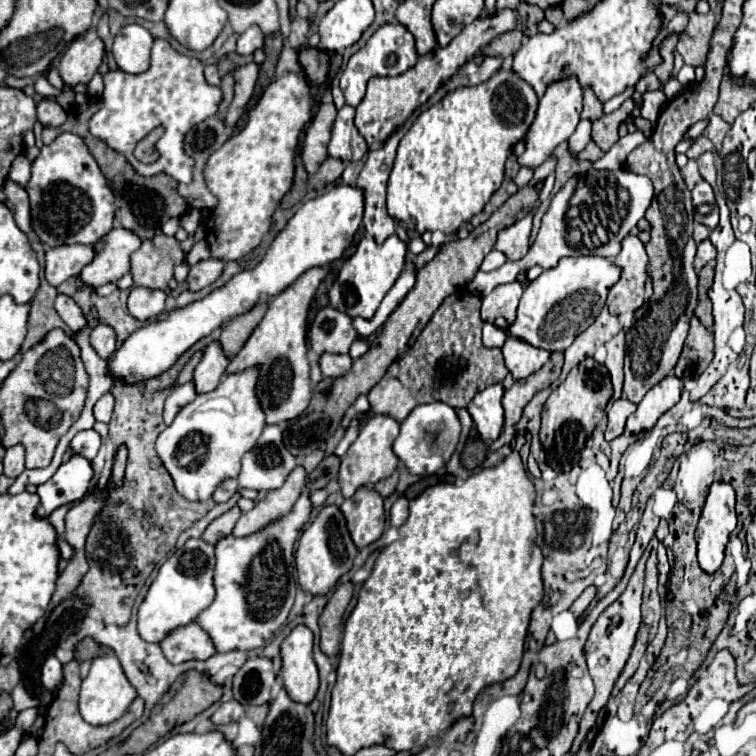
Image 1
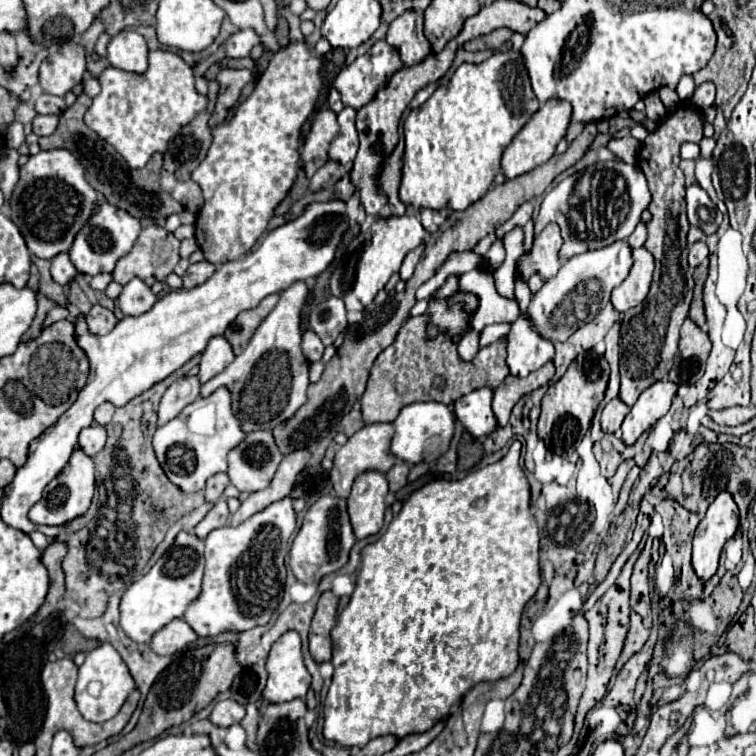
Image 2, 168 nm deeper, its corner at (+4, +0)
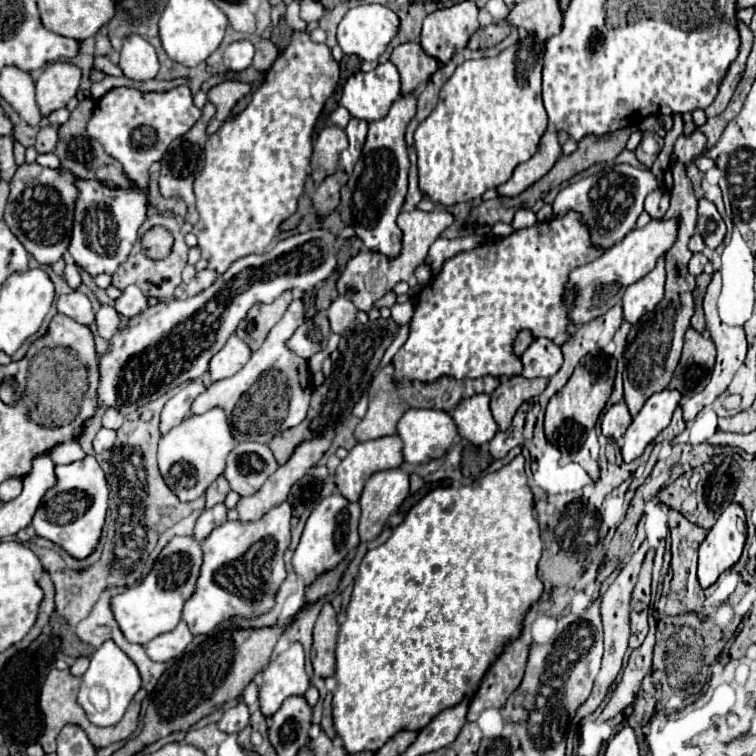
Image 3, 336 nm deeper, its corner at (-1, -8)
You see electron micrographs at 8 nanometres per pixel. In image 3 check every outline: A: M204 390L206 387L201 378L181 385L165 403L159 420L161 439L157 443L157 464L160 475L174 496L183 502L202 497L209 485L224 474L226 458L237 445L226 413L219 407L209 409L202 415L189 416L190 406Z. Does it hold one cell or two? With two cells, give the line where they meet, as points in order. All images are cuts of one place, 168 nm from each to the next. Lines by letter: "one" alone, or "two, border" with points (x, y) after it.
A: two, border (188, 416), (174, 426), (161, 435)

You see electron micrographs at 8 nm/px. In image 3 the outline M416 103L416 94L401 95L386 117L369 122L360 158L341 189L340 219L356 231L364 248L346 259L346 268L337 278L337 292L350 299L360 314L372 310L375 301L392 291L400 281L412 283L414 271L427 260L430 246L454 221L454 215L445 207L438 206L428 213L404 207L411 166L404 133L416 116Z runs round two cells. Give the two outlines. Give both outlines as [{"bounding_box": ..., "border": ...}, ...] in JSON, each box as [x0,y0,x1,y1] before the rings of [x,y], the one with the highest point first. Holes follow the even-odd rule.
[{"bounding_box":[339,94,416,260],"border":[[[416,94],[401,95],[394,101],[388,110],[386,117],[377,121],[369,122],[366,142],[360,158],[349,176],[347,184],[341,189],[341,199],[339,204],[339,216],[344,225],[354,229],[356,237],[362,240],[363,247],[371,253],[380,253],[390,260],[399,256],[402,251],[403,231],[397,223],[397,217],[404,210],[405,199],[409,188],[409,161],[406,147],[405,134],[410,120],[416,116]]]},{"bounding_box":[337,207,454,314],"border":[[[436,207],[433,211],[426,212],[418,208],[404,208],[397,217],[397,223],[403,231],[402,251],[399,256],[390,260],[380,253],[371,253],[363,248],[353,257],[346,259],[347,265],[337,278],[337,292],[339,295],[350,299],[360,314],[373,309],[375,301],[392,291],[397,283],[414,281],[414,271],[427,260],[430,246],[440,238],[446,227],[454,221],[454,215],[447,211],[445,207]]]}]

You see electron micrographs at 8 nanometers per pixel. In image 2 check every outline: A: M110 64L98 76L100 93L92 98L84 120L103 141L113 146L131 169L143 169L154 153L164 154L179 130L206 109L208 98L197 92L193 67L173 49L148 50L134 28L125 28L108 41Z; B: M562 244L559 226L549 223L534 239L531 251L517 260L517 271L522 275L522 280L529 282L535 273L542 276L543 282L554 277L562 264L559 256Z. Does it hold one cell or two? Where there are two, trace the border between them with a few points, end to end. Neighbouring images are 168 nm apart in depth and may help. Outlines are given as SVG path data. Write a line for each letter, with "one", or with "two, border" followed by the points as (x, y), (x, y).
A: two, border (148, 50), (146, 69), (140, 73), (110, 66)
B: one

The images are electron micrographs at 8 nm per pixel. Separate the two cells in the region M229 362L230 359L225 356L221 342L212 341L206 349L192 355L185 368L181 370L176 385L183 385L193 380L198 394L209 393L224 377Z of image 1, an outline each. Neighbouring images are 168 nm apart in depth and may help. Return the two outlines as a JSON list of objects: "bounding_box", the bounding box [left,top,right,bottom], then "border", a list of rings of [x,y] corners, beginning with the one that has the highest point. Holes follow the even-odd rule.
[{"bounding_box":[193,341,230,394],"border":[[[212,341],[202,351],[201,360],[194,371],[193,383],[198,394],[209,393],[217,387],[224,377],[230,359],[225,356],[221,342]]]},{"bounding_box":[176,350,201,385],"border":[[[201,350],[192,355],[190,361],[185,365],[185,368],[181,370],[181,374],[177,378],[176,385],[183,385],[188,383],[188,381],[193,380],[194,371],[197,368],[197,364],[199,364],[199,360],[201,360],[201,356]]]}]

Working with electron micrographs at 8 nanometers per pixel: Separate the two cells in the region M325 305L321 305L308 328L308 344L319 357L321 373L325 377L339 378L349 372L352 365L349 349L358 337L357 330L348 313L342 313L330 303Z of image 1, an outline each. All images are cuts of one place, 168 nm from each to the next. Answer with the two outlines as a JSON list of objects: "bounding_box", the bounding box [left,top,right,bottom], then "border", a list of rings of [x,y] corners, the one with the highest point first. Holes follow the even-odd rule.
[{"bounding_box":[308,303,357,356],"border":[[[330,303],[320,310],[308,328],[309,348],[318,356],[323,353],[349,354],[351,345],[356,340],[357,330],[352,325],[352,317],[342,313]]]},{"bounding_box":[318,353,352,378],"border":[[[323,353],[318,357],[321,373],[325,377],[339,378],[349,372],[350,365],[352,365],[349,354]]]}]

